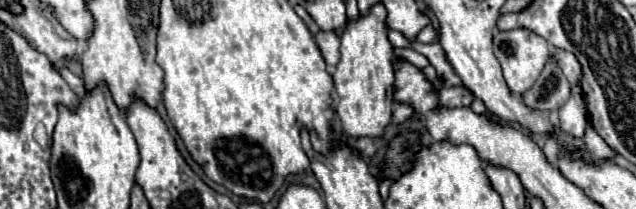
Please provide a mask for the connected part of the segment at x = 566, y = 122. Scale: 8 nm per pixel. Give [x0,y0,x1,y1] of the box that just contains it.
[560,86,588,138]

